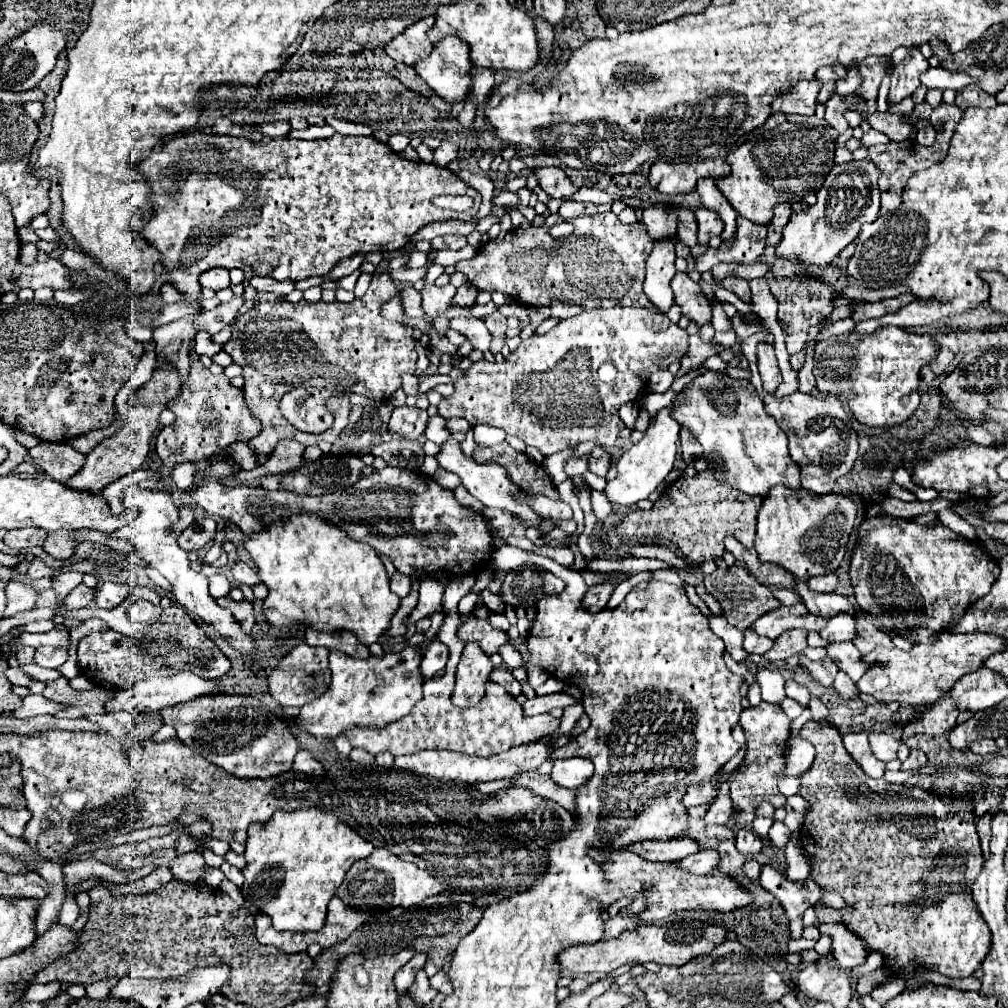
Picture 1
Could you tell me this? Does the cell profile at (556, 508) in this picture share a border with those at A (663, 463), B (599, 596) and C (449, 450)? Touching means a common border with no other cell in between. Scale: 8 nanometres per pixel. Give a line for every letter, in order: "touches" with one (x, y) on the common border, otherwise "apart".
A: apart
B: apart
C: touches (532, 508)

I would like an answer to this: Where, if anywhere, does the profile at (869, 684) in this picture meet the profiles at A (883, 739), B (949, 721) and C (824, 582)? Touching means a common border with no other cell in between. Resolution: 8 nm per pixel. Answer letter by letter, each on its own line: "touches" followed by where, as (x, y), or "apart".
A: apart
B: touches (936, 700)
C: apart

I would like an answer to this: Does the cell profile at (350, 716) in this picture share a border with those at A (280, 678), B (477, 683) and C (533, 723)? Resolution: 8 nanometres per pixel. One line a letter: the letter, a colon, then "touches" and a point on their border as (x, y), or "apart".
A: touches (329, 683)
B: apart
C: touches (393, 721)

